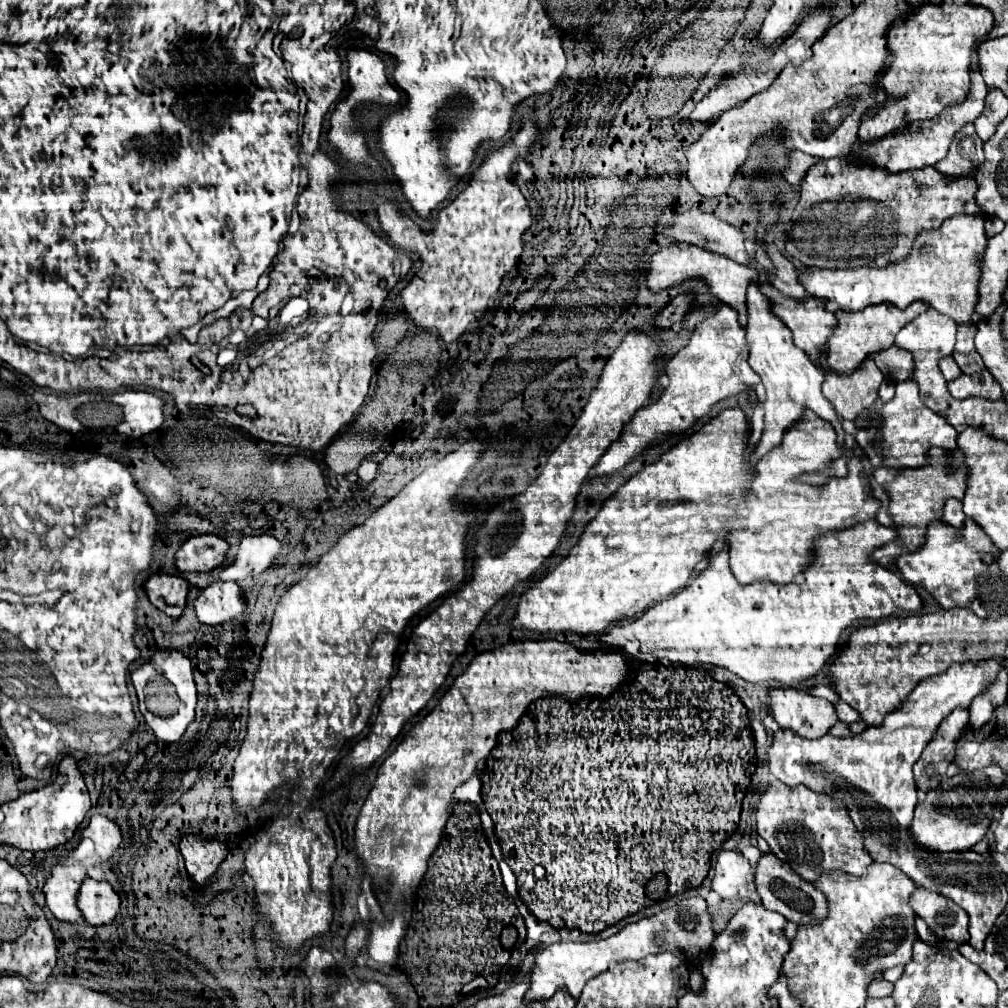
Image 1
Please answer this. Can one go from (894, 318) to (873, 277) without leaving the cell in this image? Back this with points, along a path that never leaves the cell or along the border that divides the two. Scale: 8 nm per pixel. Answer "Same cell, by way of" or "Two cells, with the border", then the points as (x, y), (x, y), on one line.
Two cells, with the border (835, 313), (838, 311), (859, 311), (870, 305), (884, 303), (894, 304), (894, 307), (901, 310), (907, 309), (910, 306)

